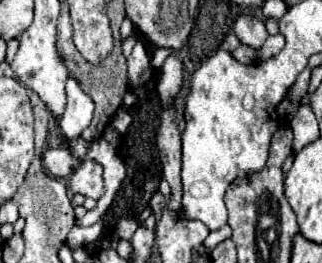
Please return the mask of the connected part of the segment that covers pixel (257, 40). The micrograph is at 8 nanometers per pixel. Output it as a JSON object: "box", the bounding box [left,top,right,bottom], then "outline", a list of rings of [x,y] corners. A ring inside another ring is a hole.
{"box":[233,16,267,50],"outline":[[[241,16],[235,22],[233,30],[235,30],[235,36],[239,38],[239,42],[253,48],[253,50],[259,50],[263,46],[263,42],[267,40],[265,24],[257,16]]]}

